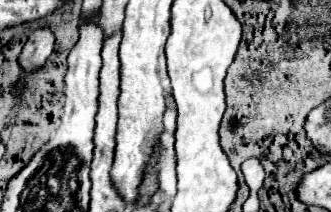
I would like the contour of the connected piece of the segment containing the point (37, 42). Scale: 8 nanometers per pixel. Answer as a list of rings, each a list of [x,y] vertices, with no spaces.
[[[47,27],[31,31],[21,55],[19,55],[19,65],[27,71],[35,71],[41,65],[45,65],[47,57],[53,53],[55,45],[55,33]]]

